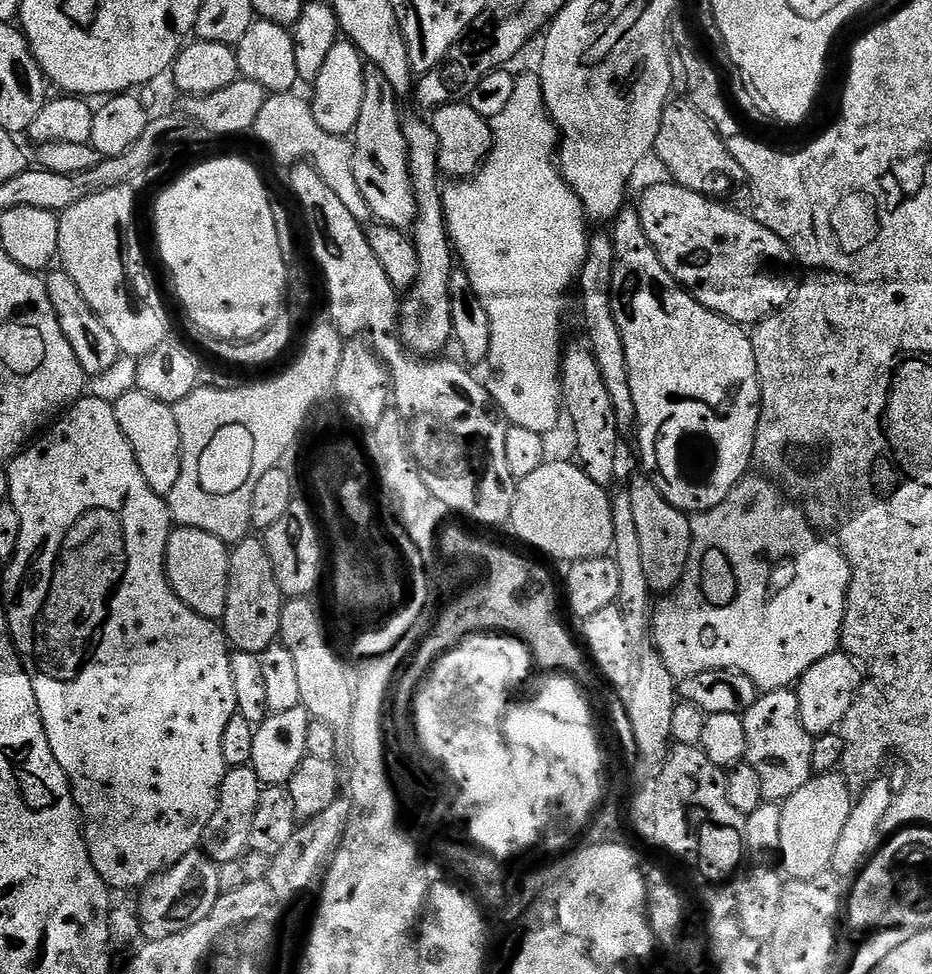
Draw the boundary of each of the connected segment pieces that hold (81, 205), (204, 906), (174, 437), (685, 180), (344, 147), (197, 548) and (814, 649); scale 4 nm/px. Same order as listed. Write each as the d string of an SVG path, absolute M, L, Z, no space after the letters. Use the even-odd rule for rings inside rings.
M126 184L114 190L102 190L59 213L58 264L62 271L74 278L74 286L82 290L82 298L86 298L90 310L102 318L102 326L114 334L114 342L118 342L121 353L139 358L162 346L170 333L168 312L164 309L160 288L151 270L144 265L144 252L140 249L140 236L136 233L136 196L132 190Z
M194 851L173 868L155 876L143 889L144 897L140 900L140 908L138 907L140 925L147 939L163 942L173 936L181 936L184 932L199 929L205 922L211 921L222 895L218 884L219 873L219 867L207 856Z
M137 390L122 394L122 398L115 400L114 407L118 426L122 426L122 434L126 434L126 442L130 442L134 458L138 458L142 478L150 482L150 490L154 490L154 494L167 498L178 483L178 474L182 470L182 438L178 430L178 418L174 418L173 405L150 398L150 394Z
M683 98L669 103L665 108L654 156L664 163L665 170L672 175L669 177L675 183L709 198L732 202L743 188L749 187L746 170L742 170L742 166L738 166L738 158L734 158L734 154L728 152L724 137L719 136L716 127Z
M295 91L277 92L269 95L256 119L254 136L257 136L272 151L272 156L280 164L295 166L307 162L318 170L318 174L334 190L334 195L342 201L342 206L354 214L361 222L373 219L370 206L366 206L366 198L362 198L362 190L358 190L358 181L354 178L354 146L347 136L326 134L322 126L318 126L318 118L314 118L311 103Z
M177 527L166 546L164 565L174 594L178 594L178 598L182 598L182 602L186 602L190 610L208 620L220 622L224 619L230 578L229 555L229 545L214 538L214 534L206 534L197 528Z
M745 476L738 487L730 490L730 494L722 503L691 517L692 549L688 559L688 570L680 582L680 587L675 589L671 597L672 604L657 603L651 609L650 640L656 643L653 644L654 650L662 658L662 662L666 662L666 670L670 670L672 676L683 678L721 670L741 672L746 674L746 678L750 678L750 682L756 684L761 693L776 692L779 688L792 688L800 676L806 674L810 666L814 666L814 662L822 662L822 658L834 654L841 647L840 631L844 625L844 611L848 605L848 587L852 577L850 562L831 539L828 541L820 537L823 535L804 517L803 508L793 503L771 479L760 476Z

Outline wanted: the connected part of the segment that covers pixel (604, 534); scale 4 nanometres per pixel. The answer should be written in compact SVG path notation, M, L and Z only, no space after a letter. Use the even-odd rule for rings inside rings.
M554 460L517 483L510 528L516 531L518 539L556 560L575 562L608 556L615 538L609 493L592 481L579 463Z

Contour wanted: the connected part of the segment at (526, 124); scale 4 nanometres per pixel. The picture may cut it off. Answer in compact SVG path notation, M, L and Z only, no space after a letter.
M539 75L516 76L514 86L514 98L510 98L510 103L502 114L498 114L491 120L492 126L492 150L488 153L488 159L484 161L479 172L475 176L457 179L455 182L443 189L444 198L444 222L448 225L448 238L452 242L455 255L462 263L463 272L470 278L478 298L482 298L482 306L486 306L486 314L490 314L490 350L486 367L488 367L488 380L486 387L492 403L504 413L505 420L509 425L517 424L526 426L526 430L534 430L541 434L548 434L548 431L556 424L556 419L562 416L562 387L560 385L560 365L564 362L564 350L566 339L564 340L564 311L568 308L568 287L577 283L583 264L586 262L590 229L588 230L584 207L582 202L574 194L574 190L564 181L563 174L560 173L558 163L558 145L562 139L556 131L556 123L552 121L552 115L548 112L548 107L542 94Z

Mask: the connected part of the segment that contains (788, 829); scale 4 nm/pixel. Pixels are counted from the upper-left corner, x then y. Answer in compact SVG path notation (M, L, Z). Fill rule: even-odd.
M839 771L822 772L813 775L811 780L802 786L794 794L790 794L788 800L782 804L782 842L778 859L784 863L782 872L788 880L809 880L825 875L831 869L834 858L834 845L838 842L838 837L842 835L842 830L846 826L846 818L850 818L852 805L854 803L853 789L848 787L847 780Z

